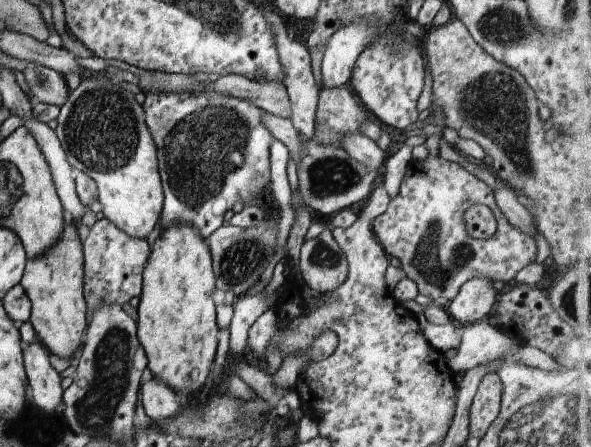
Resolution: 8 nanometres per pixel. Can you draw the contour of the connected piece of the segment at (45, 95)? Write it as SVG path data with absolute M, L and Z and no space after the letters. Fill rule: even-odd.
M28 61L23 73L30 93L39 103L64 106L70 91L60 72L44 64Z

